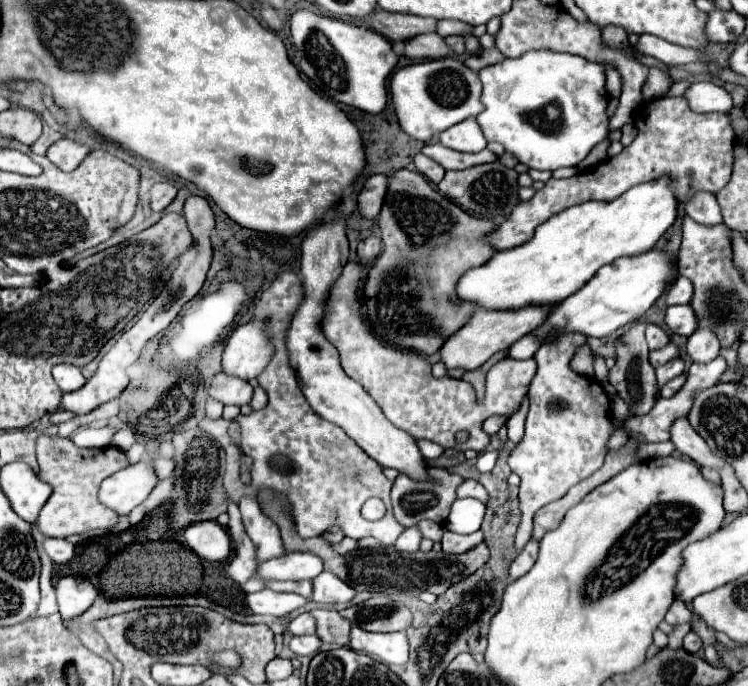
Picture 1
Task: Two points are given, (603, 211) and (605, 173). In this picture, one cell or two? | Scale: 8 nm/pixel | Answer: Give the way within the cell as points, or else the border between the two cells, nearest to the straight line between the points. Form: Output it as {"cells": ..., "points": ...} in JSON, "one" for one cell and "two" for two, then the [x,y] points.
{"cells":"two","points":[[550,219],[552,216],[578,204],[589,201],[615,200],[630,188],[644,182],[657,180],[660,176]]}

